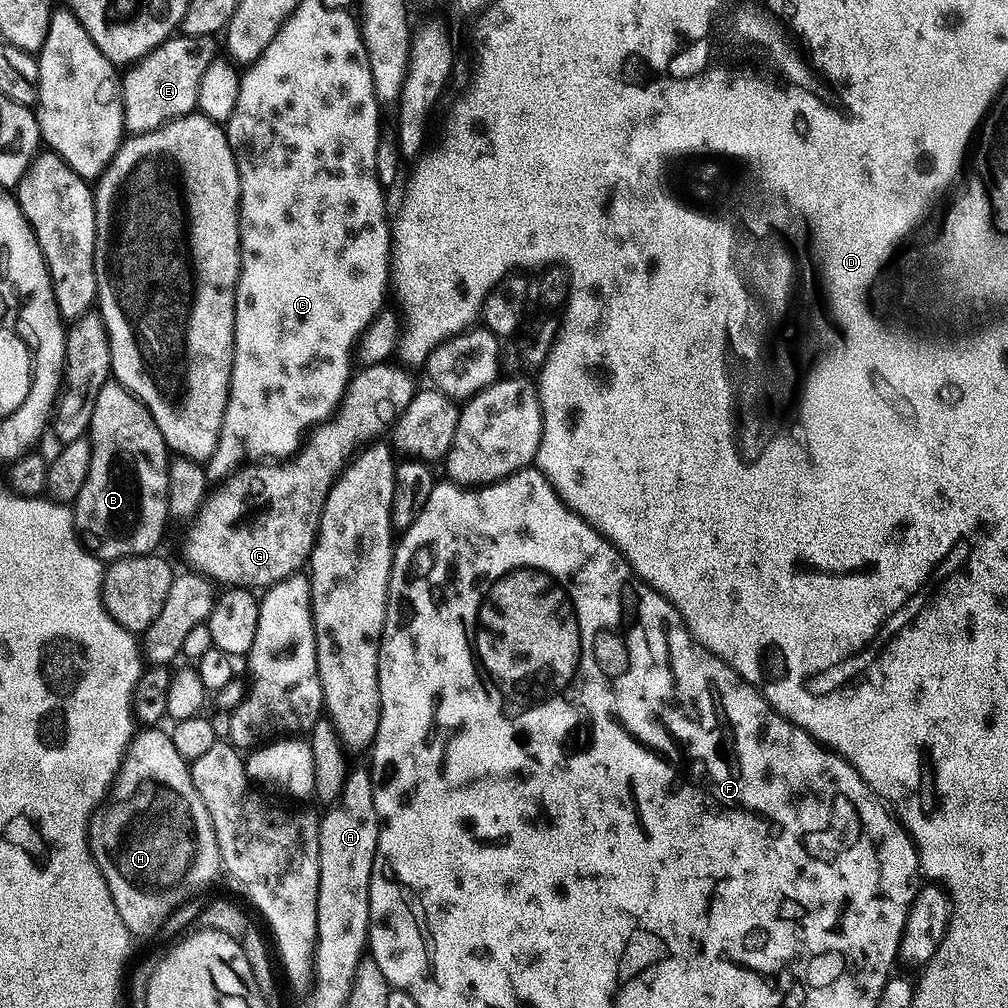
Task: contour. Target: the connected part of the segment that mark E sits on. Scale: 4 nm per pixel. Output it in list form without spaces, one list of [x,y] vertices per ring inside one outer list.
[[[173,34],[131,65],[122,76],[125,129],[132,134],[153,132],[169,120],[189,115],[196,108],[198,82],[202,82],[206,66],[217,59],[215,43],[210,36]]]

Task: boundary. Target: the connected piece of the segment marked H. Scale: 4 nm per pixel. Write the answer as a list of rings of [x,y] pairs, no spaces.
[[[148,726],[140,730],[144,732],[137,731],[133,735],[132,742],[128,745],[124,763],[120,765],[120,772],[113,780],[104,803],[93,812],[92,821],[88,823],[88,845],[92,851],[94,862],[98,866],[98,870],[102,870],[102,874],[110,886],[110,894],[114,898],[114,906],[118,906],[118,914],[122,918],[122,922],[127,926],[129,933],[136,938],[154,935],[171,918],[172,912],[178,911],[183,904],[190,903],[195,896],[202,895],[215,882],[216,875],[221,875],[222,872],[220,851],[214,834],[214,826],[210,822],[206,802],[202,802],[202,798],[192,781],[189,761],[184,760],[182,755],[178,754],[178,750],[174,748],[171,735],[167,731],[159,732],[160,730],[159,727]]]

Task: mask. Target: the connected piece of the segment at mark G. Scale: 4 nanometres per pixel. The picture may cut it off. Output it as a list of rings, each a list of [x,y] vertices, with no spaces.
[[[385,362],[361,367],[349,379],[340,406],[331,419],[319,425],[307,437],[294,458],[241,467],[216,486],[216,493],[213,491],[196,513],[190,526],[192,529],[188,532],[188,545],[184,548],[192,563],[189,565],[195,571],[207,576],[217,585],[224,584],[220,586],[251,586],[260,590],[299,573],[303,569],[300,567],[309,563],[312,545],[316,543],[316,529],[320,527],[320,511],[326,494],[332,489],[332,481],[339,476],[341,469],[362,442],[359,440],[366,436],[379,437],[376,436],[379,432],[387,433],[397,419],[398,410],[403,410],[418,391],[418,385],[408,373],[411,371],[404,366],[395,368],[394,365],[395,363]]]

